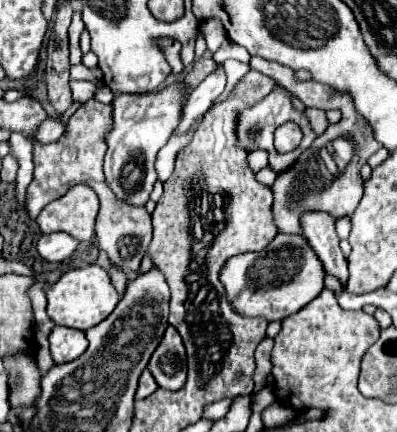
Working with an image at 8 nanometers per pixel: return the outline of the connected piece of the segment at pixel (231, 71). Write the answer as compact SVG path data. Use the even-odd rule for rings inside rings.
M228 59L223 62L223 68L227 76L227 85L222 93L214 102L213 105L225 100L235 88L235 85L240 80L242 73L248 73L251 67L248 63L240 62L234 59Z

